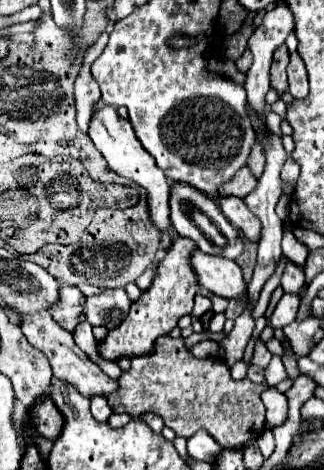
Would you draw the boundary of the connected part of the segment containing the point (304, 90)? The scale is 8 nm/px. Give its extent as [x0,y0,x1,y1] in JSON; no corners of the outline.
[288,53,308,99]

